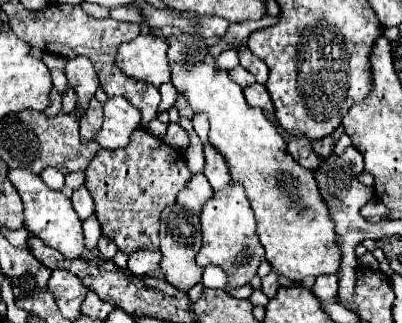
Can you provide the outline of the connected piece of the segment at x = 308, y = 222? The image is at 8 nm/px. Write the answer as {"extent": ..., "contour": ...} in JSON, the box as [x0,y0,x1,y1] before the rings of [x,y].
{"extent":[167,37,339,283],"contour":[[[167,37],[169,39],[169,65],[173,67],[173,85],[181,95],[187,97],[189,105],[193,107],[195,113],[207,113],[211,131],[209,131],[209,141],[213,147],[225,157],[231,179],[241,183],[247,191],[251,209],[255,213],[257,221],[257,233],[261,239],[261,245],[265,247],[265,257],[275,267],[281,275],[285,275],[291,281],[303,283],[309,277],[319,277],[319,275],[329,275],[339,271],[339,245],[335,245],[335,225],[331,221],[327,203],[323,201],[317,181],[311,171],[303,169],[287,151],[287,143],[283,141],[281,133],[277,131],[275,123],[271,123],[259,109],[251,109],[245,103],[243,89],[235,85],[235,81],[229,79],[225,71],[215,71],[215,59],[205,57],[203,65],[195,65],[193,69],[185,71],[177,59],[197,55],[199,49],[185,47],[177,37]]]}

